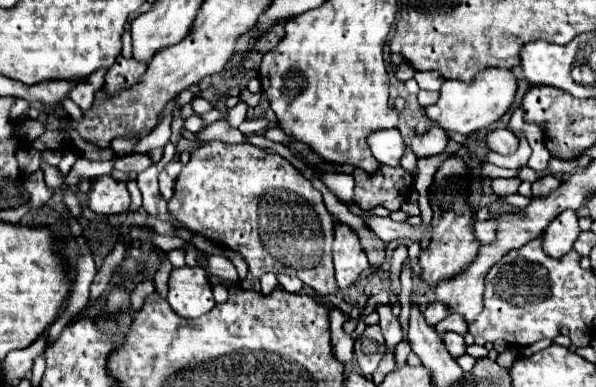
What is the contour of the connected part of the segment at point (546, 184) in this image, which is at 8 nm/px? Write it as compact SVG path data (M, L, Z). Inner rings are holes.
M547 175L534 183L538 183L535 186L535 193L538 192L541 194L540 196L534 196L534 198L540 199L545 197L549 192L557 189L561 182L554 176Z

